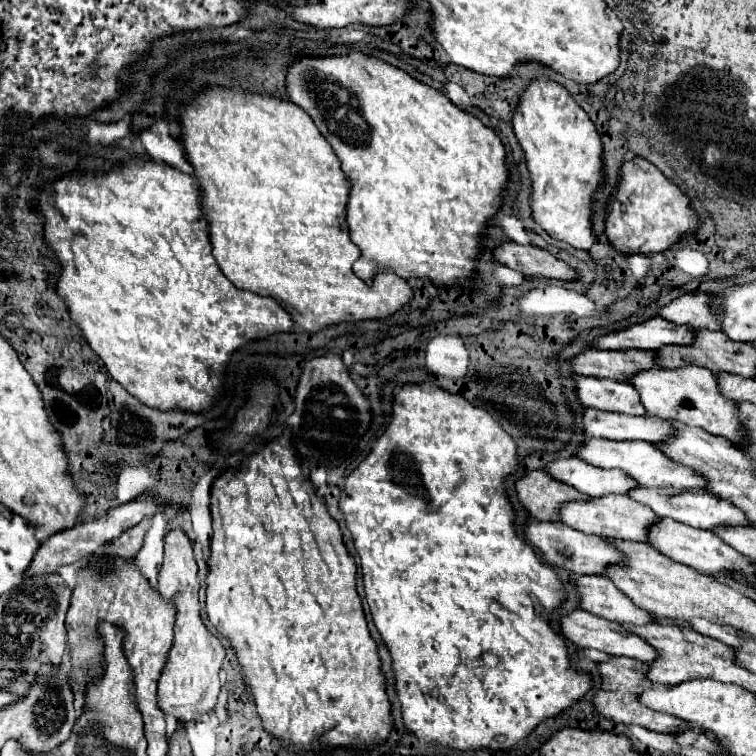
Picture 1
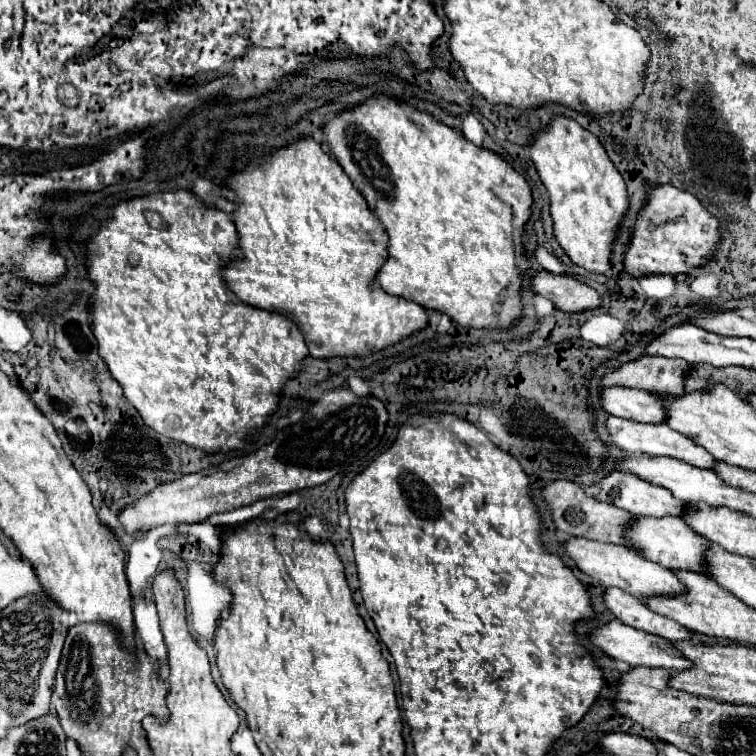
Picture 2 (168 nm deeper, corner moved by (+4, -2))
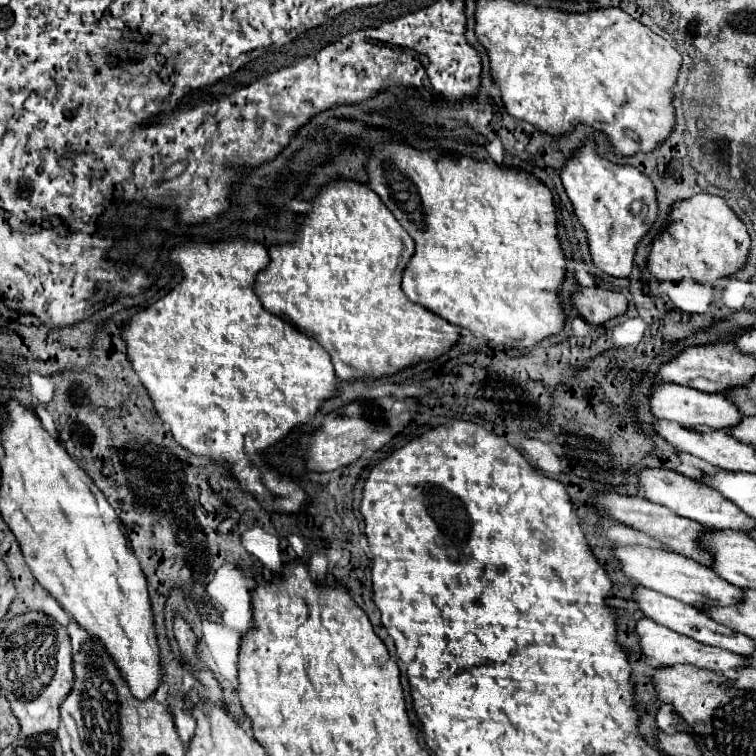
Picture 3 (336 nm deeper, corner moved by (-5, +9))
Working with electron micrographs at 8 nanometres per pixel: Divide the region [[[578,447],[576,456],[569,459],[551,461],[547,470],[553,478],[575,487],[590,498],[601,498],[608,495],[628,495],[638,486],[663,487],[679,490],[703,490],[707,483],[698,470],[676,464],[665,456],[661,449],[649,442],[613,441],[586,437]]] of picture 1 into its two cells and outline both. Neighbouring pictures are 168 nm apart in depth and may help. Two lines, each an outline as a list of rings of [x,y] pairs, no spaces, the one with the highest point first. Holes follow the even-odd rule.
[[[586,437],[586,441],[578,447],[576,457],[585,460],[592,466],[599,468],[616,468],[633,477],[640,486],[663,487],[679,490],[703,490],[707,483],[703,474],[698,470],[676,464],[665,456],[661,449],[649,442],[641,440],[635,441],[613,441],[608,439],[598,439]]]
[[[578,457],[551,461],[547,470],[553,478],[575,487],[590,498],[608,495],[628,495],[640,486],[633,477],[616,468],[592,466]]]

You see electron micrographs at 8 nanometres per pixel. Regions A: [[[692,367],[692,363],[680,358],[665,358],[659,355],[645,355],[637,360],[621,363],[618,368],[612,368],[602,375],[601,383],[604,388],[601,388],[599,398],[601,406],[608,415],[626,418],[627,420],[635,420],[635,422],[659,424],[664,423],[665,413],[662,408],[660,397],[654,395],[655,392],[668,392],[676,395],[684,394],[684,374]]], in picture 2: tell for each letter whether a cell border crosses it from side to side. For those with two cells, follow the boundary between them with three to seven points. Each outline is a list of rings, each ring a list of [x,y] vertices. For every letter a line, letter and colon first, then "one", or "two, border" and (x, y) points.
A: two, border (604, 387), (608, 385), (621, 385), (645, 389), (653, 393)

